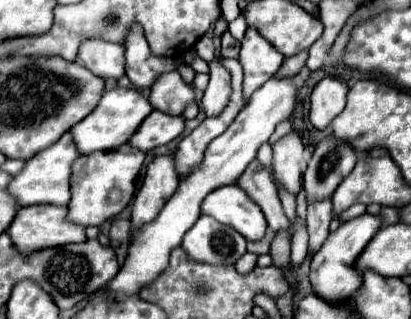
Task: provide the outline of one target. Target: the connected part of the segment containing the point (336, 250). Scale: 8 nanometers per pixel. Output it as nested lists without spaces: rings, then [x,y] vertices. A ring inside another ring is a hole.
[[[362,214],[358,218],[344,222],[336,232],[332,232],[326,238],[322,248],[312,256],[312,270],[310,270],[310,282],[318,296],[322,296],[328,302],[348,302],[348,300],[352,302],[354,300],[354,292],[362,284],[362,274],[358,274],[352,264],[358,258],[358,254],[366,248],[366,244],[372,240],[372,236],[380,230],[380,226],[382,226],[380,216]]]

